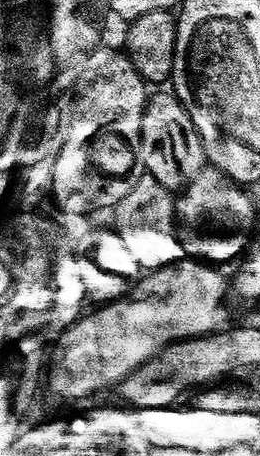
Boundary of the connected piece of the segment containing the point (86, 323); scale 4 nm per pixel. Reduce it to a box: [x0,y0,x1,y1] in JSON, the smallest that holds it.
[51,257,229,399]

